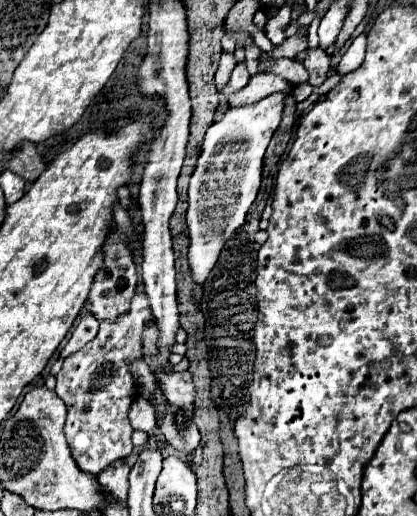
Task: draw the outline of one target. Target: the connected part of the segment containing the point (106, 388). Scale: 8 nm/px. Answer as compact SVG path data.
M136 292L136 298L132 300L132 310L124 316L120 316L116 322L100 322L100 332L94 340L90 340L80 352L68 356L62 364L62 370L56 376L56 394L64 400L68 418L64 424L64 434L68 440L68 446L72 450L72 458L76 460L78 468L86 474L98 474L108 464L112 464L118 458L126 458L132 452L132 432L128 420L128 408L134 402L136 396L136 382L130 374L130 364L138 358L142 358L142 330L146 320L150 318L152 310L148 306L148 298L144 292Z

